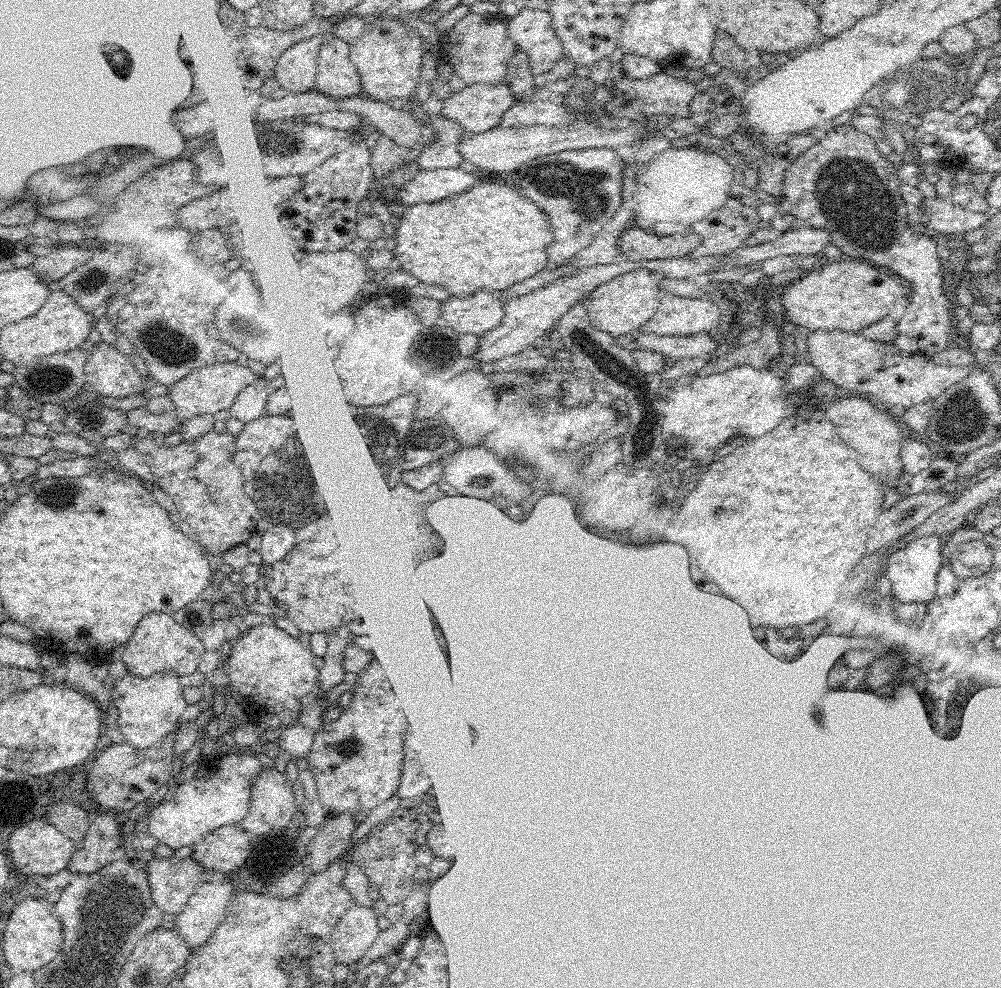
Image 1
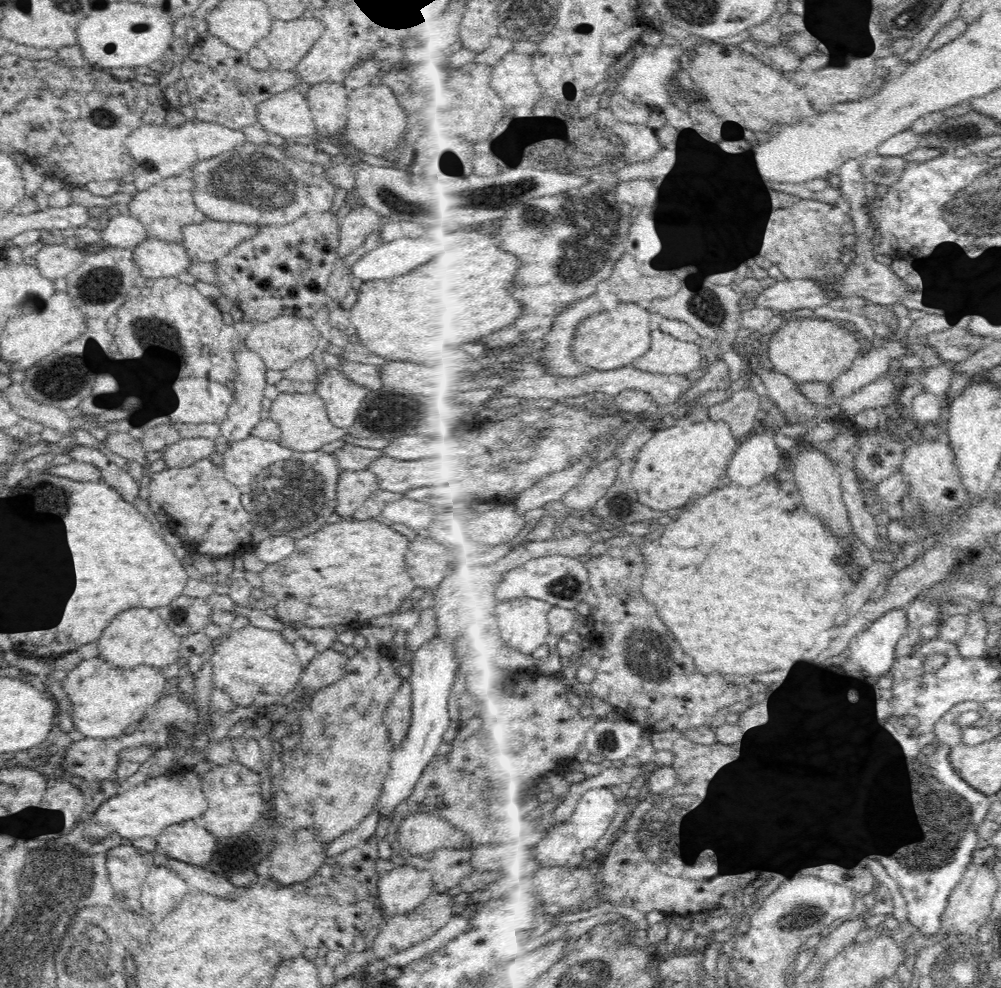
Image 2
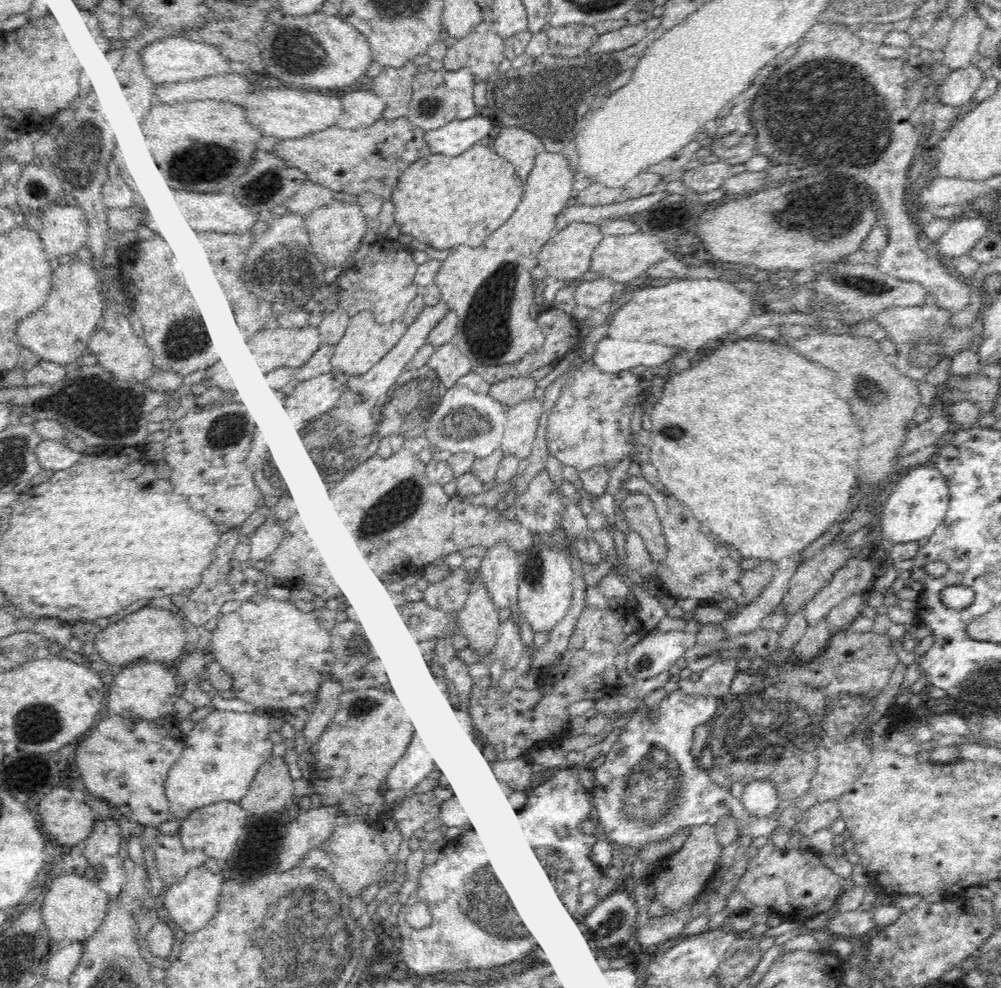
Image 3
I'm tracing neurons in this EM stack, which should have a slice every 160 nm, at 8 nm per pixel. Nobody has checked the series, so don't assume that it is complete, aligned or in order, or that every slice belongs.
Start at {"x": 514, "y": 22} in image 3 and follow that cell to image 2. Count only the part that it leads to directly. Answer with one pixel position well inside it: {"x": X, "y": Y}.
{"x": 513, "y": 78}

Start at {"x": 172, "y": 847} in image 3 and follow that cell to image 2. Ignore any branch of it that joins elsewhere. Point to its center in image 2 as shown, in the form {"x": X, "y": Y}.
{"x": 128, "y": 866}

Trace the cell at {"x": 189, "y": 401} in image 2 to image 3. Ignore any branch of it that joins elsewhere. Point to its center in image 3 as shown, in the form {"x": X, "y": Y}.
{"x": 269, "y": 350}

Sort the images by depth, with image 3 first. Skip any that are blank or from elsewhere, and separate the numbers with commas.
3, 1, 2

